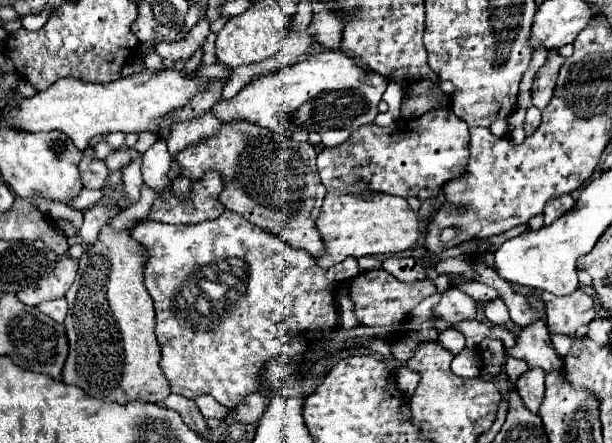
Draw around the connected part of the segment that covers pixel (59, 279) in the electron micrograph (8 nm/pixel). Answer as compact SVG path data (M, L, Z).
M62 255L56 269L48 277L44 277L34 289L18 291L16 297L24 305L30 305L30 307L36 307L36 305L40 305L42 301L48 301L48 299L62 297L68 291L68 287L72 285L76 271L78 271L78 259Z

